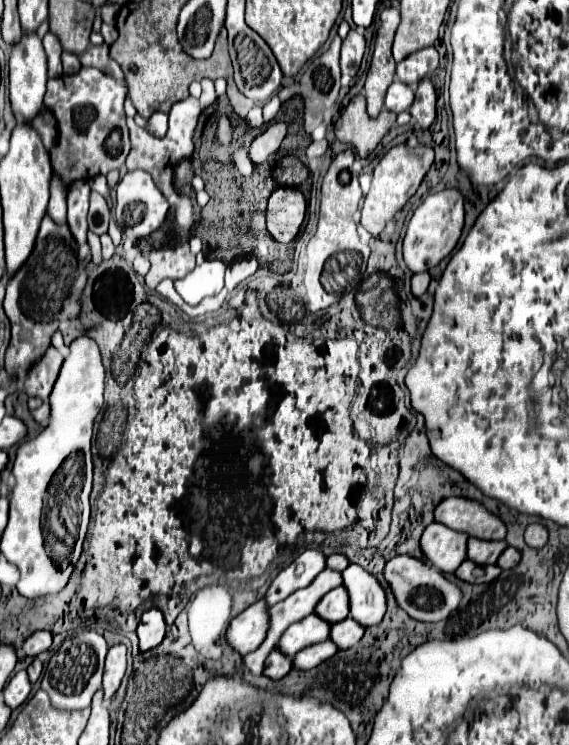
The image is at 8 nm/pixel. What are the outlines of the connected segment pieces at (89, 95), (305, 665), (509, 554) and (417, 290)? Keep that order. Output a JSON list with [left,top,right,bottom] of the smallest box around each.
[[44,67,130,185],[294,641,338,671],[496,547,520,569],[410,273,430,297]]

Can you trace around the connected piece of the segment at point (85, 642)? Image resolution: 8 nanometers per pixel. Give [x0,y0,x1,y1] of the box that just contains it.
[42,631,108,711]

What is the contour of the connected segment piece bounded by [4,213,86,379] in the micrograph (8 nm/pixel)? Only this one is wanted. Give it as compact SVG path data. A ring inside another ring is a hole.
M46 213L36 237L36 245L30 253L30 257L26 259L26 263L18 269L18 273L14 273L8 281L8 289L6 289L6 299L4 299L4 311L12 323L12 341L10 347L6 349L6 373L12 379L24 379L26 373L32 369L32 365L38 363L38 359L42 359L42 353L46 353L46 349L52 345L52 335L60 329L62 321L72 321L80 317L80 297L84 293L86 287L86 265L84 261L78 259L76 255L76 241L70 233L68 223L58 225L50 219L50 215ZM22 331L30 331L32 333L32 341L26 343L20 339Z

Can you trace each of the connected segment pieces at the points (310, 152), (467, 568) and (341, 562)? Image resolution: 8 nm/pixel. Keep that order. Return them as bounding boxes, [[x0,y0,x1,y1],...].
[[306,139,328,159],[454,559,478,583],[326,555,350,571]]

